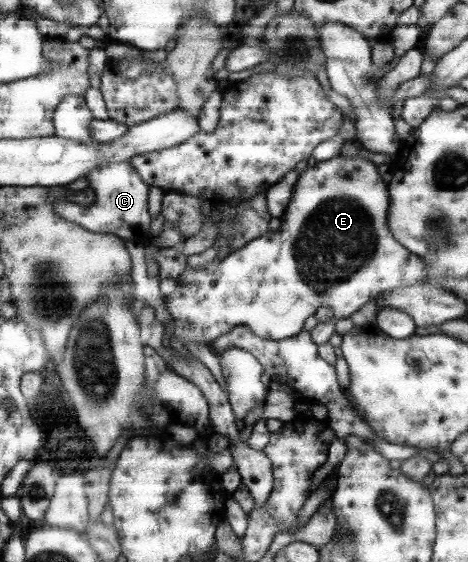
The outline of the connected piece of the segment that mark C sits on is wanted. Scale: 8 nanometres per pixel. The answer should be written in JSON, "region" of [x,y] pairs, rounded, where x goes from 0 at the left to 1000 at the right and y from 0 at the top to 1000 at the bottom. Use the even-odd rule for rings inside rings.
{"region":[[[276,286],[226,288],[226,294],[205,295],[182,315],[188,320],[188,335],[203,343],[203,359],[184,367],[177,381],[165,381],[165,388],[152,388],[160,391],[158,399],[194,413],[248,416],[267,427],[323,423],[318,400],[325,388],[316,375],[321,331],[301,320]]]}

